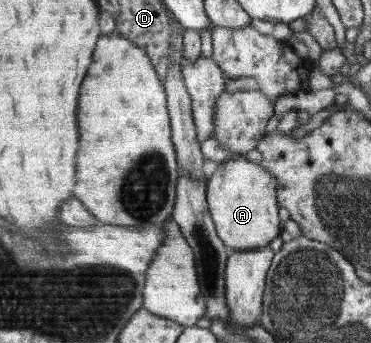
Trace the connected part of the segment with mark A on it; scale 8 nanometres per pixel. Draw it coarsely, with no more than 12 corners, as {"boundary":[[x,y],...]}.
{"boundary":[[245,155],[206,186],[229,252],[282,235],[278,177]]}

